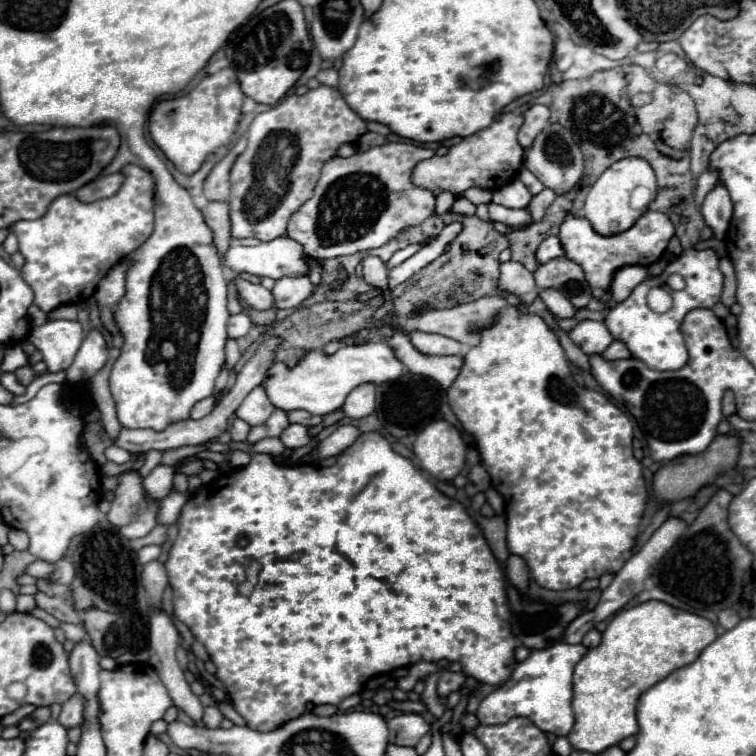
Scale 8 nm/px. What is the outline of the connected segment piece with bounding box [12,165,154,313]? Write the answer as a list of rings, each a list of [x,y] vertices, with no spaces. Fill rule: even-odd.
[[[128,165],[122,173],[126,175],[124,185],[108,199],[82,203],[74,195],[60,195],[50,203],[44,217],[12,225],[20,245],[18,249],[26,261],[20,275],[34,291],[34,305],[44,313],[50,313],[60,305],[90,299],[98,281],[106,275],[108,265],[118,263],[152,235],[154,179],[138,165]]]

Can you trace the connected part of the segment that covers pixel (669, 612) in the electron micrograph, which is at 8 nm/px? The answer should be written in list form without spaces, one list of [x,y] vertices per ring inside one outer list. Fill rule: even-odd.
[[[646,601],[616,613],[602,633],[600,645],[590,649],[574,669],[572,709],[576,723],[568,733],[572,747],[598,755],[618,745],[628,753],[636,743],[636,737],[630,735],[638,733],[638,697],[674,669],[696,661],[702,649],[714,639],[716,629],[708,619],[676,609],[664,601]]]

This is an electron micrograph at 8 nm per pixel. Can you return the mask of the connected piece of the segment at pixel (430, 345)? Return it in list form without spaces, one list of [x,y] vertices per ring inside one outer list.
[[[410,333],[410,341],[426,355],[460,355],[460,347],[464,353],[462,343],[452,341],[450,337],[440,337],[438,333]]]

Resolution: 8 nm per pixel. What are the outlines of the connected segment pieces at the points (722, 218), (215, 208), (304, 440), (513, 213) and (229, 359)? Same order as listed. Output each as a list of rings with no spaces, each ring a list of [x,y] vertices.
[[[716,185],[704,199],[702,207],[702,217],[706,221],[706,225],[712,229],[716,239],[724,239],[730,219],[732,219],[732,201],[728,191],[724,189],[724,185]]]
[[[208,203],[202,209],[202,215],[208,223],[208,227],[214,233],[214,245],[220,255],[224,255],[232,243],[232,231],[230,231],[230,209],[228,203]]]
[[[288,425],[284,429],[284,433],[280,435],[282,443],[288,447],[288,449],[296,449],[296,447],[304,447],[310,443],[310,435],[308,435],[308,429],[304,425]]]
[[[490,203],[488,209],[490,209],[490,219],[500,221],[506,227],[518,229],[518,227],[524,227],[524,225],[532,223],[532,217],[530,217],[530,213],[526,209],[508,209],[508,207],[494,205],[494,203]]]
[[[228,339],[228,343],[226,343],[226,363],[228,363],[230,367],[234,367],[238,359],[240,359],[238,343],[236,343],[236,339]]]

